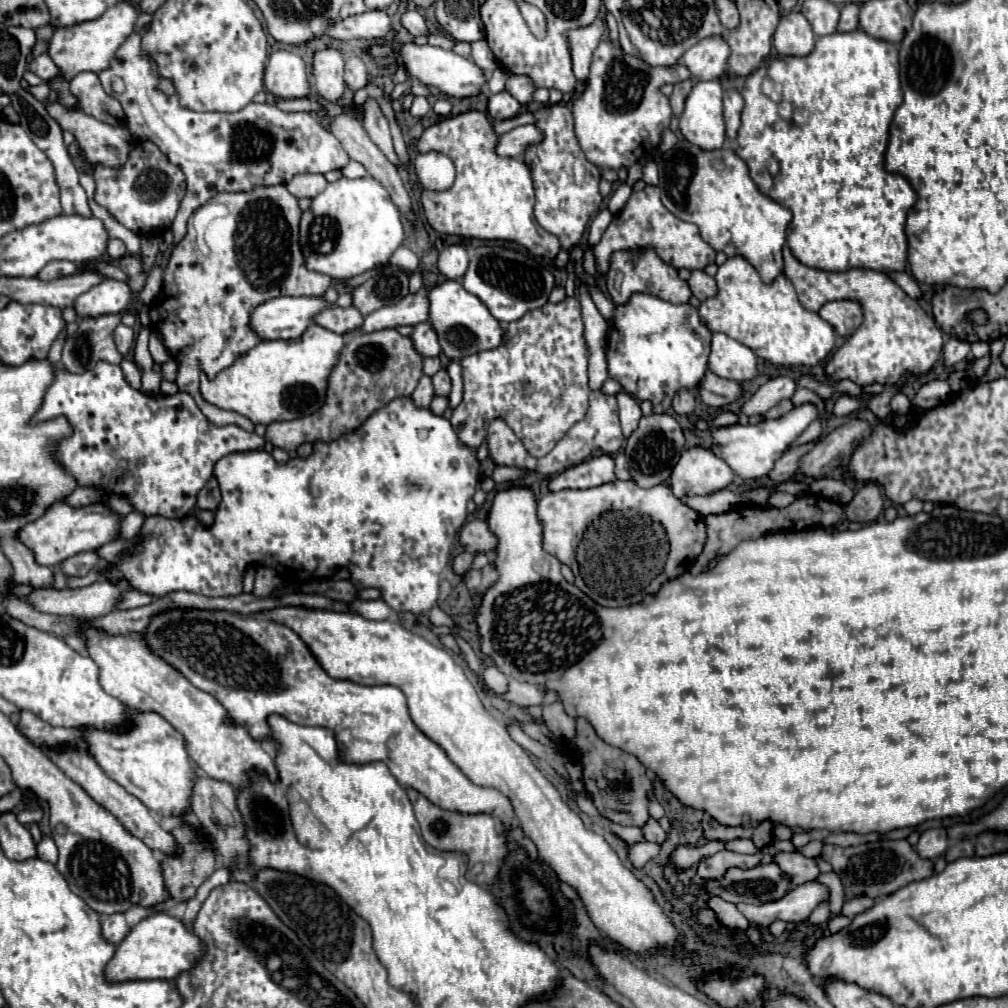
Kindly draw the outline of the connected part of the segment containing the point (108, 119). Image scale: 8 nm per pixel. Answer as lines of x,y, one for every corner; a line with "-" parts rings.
84,72
78,74
72,80
72,94
80,98
80,108
84,114
94,116
100,122
106,124
118,124
118,126
126,126
126,114
120,106
120,102
106,94
104,88
100,86
98,74
94,72

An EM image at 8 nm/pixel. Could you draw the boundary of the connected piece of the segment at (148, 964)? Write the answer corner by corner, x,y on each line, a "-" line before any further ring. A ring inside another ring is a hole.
158,912
132,926
128,938
116,946
116,954
104,968
104,978
108,978
112,984
126,980
172,980
180,972
192,970
200,954
202,942
192,934
192,930
188,930
180,920
168,916
166,912

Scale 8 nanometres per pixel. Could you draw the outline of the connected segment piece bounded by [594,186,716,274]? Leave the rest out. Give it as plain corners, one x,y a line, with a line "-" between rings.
646,186
640,192
632,192
624,210
620,210
620,214
614,216
612,224
602,234
602,240
594,246
597,271
601,274
608,272
608,260
614,250
628,250
636,246
654,248
658,250
658,256
664,262
672,264
674,268
688,268
688,270
702,270
708,264
712,264
716,256
714,248
702,240
694,224
678,220
672,212
666,210
666,206
660,202
660,190
656,186

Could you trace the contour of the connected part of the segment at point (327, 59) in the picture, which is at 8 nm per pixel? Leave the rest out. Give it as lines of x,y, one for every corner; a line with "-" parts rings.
326,48
314,54
314,80
316,80
316,92
330,100
336,102
346,90
344,82
344,58
340,50
336,48

